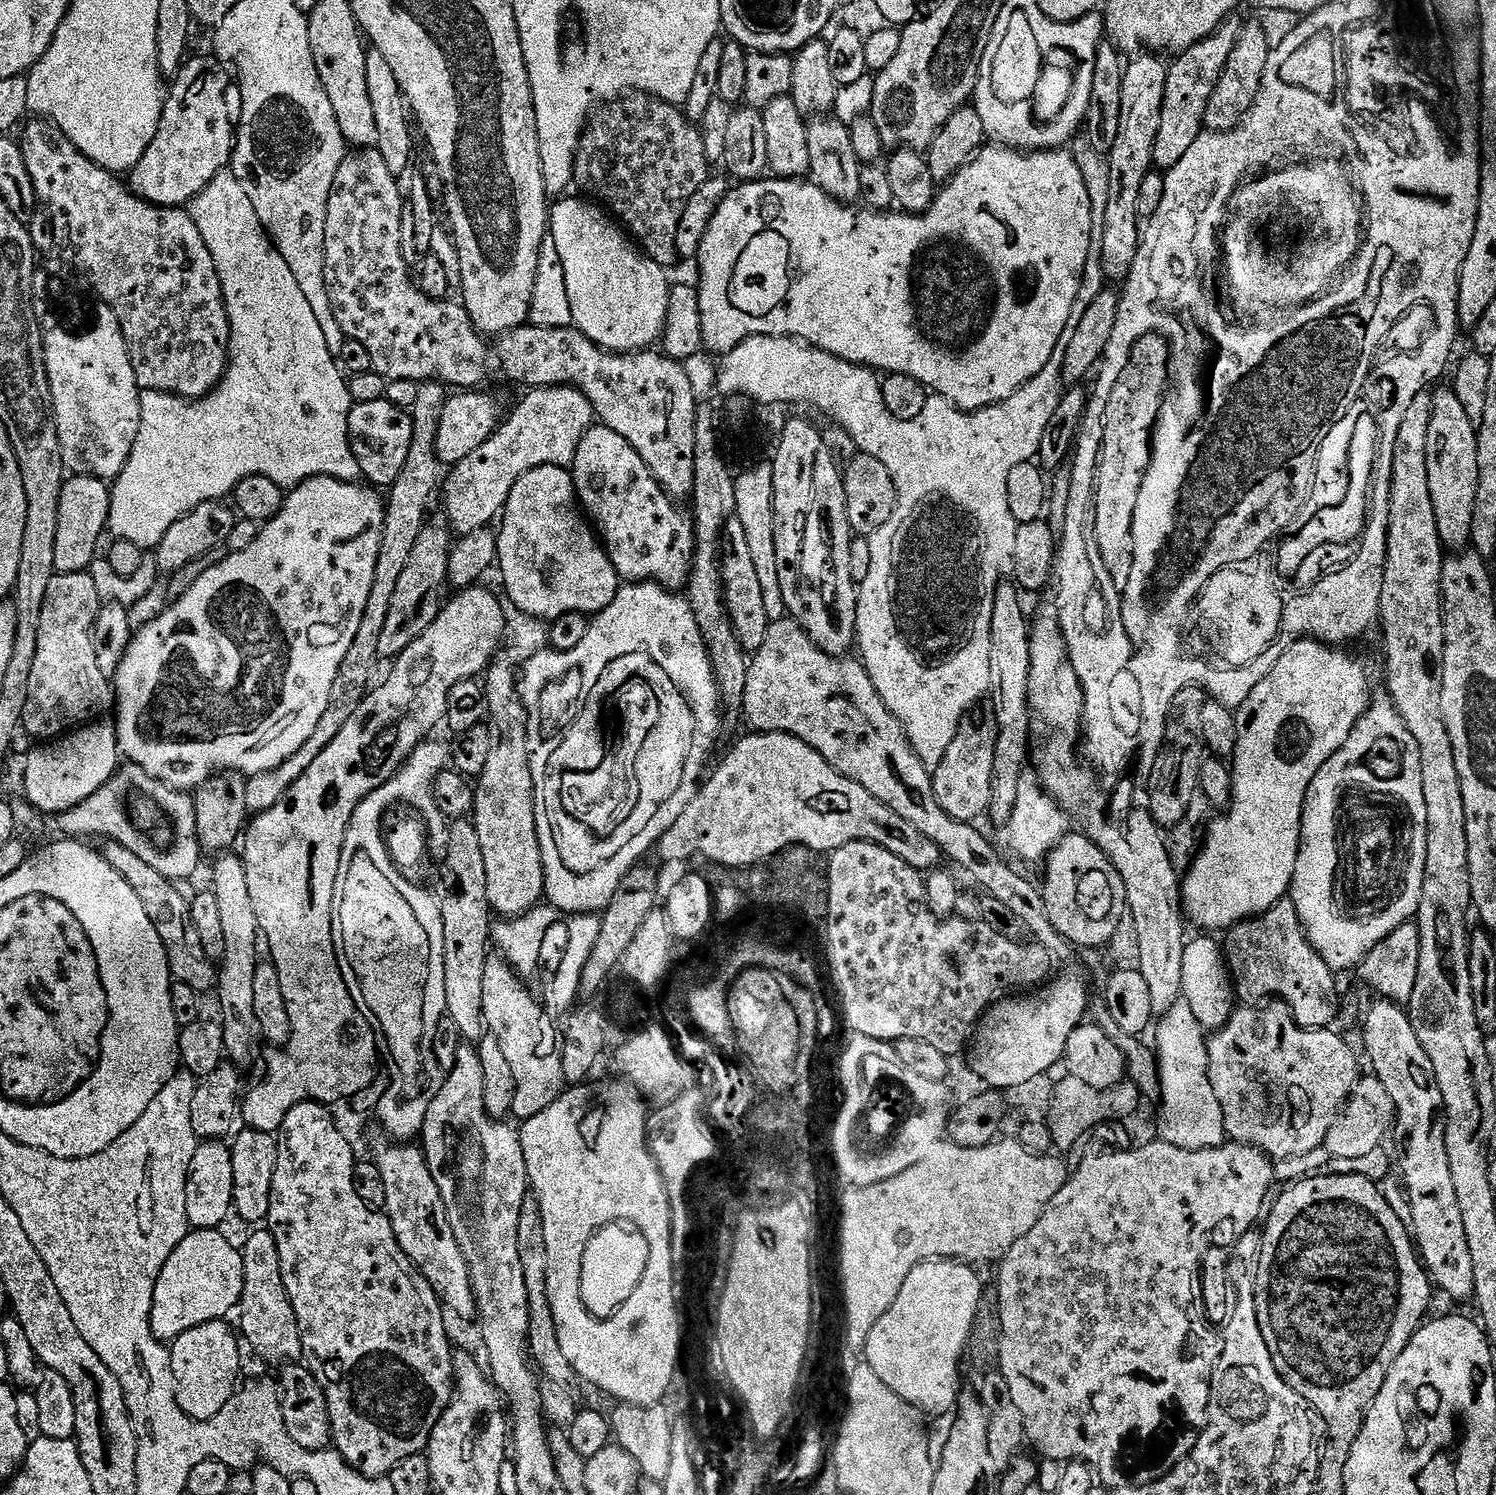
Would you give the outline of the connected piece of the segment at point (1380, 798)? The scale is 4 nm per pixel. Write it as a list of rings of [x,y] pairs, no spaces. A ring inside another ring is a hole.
[[[1387,698],[1373,699],[1360,720],[1354,726],[1350,738],[1344,745],[1320,767],[1314,782],[1310,782],[1308,797],[1304,803],[1304,813],[1300,823],[1300,853],[1294,866],[1294,878],[1290,889],[1290,898],[1298,910],[1300,925],[1304,927],[1306,938],[1320,951],[1320,957],[1334,970],[1352,968],[1363,964],[1364,959],[1374,950],[1382,938],[1386,938],[1398,926],[1409,923],[1418,910],[1418,902],[1422,898],[1422,882],[1426,866],[1426,798],[1422,798],[1422,762],[1418,758],[1418,742],[1414,742],[1414,734],[1406,730],[1402,718],[1397,714],[1396,707]]]

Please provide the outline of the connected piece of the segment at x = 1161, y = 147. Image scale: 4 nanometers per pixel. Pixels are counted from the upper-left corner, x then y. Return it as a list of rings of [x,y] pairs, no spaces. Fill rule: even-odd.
[[[1229,18],[1218,25],[1215,32],[1210,33],[1204,40],[1191,44],[1175,57],[1176,61],[1168,64],[1168,77],[1162,98],[1160,121],[1158,122],[1157,137],[1154,138],[1152,163],[1157,169],[1167,170],[1178,166],[1182,154],[1190,150],[1194,138],[1204,128],[1204,111],[1210,100],[1210,94],[1222,74],[1226,58],[1234,48],[1234,42],[1240,33],[1241,21]]]

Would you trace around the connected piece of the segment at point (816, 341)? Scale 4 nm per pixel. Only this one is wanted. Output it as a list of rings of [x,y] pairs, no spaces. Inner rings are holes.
[[[984,146],[980,151],[937,191],[932,197],[927,208],[919,214],[913,214],[908,210],[865,210],[860,206],[849,206],[839,200],[831,200],[824,191],[811,182],[803,179],[782,180],[779,178],[761,178],[751,182],[741,183],[733,187],[728,193],[728,197],[718,206],[716,213],[710,218],[708,229],[704,232],[704,237],[700,243],[700,254],[698,265],[700,264],[700,282],[698,281],[698,291],[700,297],[701,312],[701,338],[703,347],[712,354],[723,354],[729,352],[734,346],[738,346],[748,336],[790,336],[798,340],[805,341],[816,347],[834,354],[851,364],[863,364],[873,370],[879,370],[884,374],[897,372],[906,374],[918,382],[922,382],[924,387],[931,390],[935,395],[953,404],[962,412],[976,412],[979,408],[989,408],[992,404],[1000,404],[1010,394],[1014,394],[1030,378],[1034,378],[1042,370],[1042,366],[1053,363],[1058,349],[1062,344],[1062,337],[1069,331],[1068,319],[1074,310],[1074,302],[1078,298],[1080,283],[1084,277],[1084,267],[1088,261],[1088,252],[1094,246],[1094,225],[1092,222],[1092,207],[1090,206],[1090,194],[1086,190],[1086,182],[1082,178],[1082,170],[1078,170],[1078,162],[1074,162],[1071,151],[1068,150],[1017,150],[1007,146]]]

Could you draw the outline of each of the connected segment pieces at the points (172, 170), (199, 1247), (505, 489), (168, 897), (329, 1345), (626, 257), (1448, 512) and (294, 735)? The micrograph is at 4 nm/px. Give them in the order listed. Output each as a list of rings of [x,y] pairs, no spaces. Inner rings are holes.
[[[208,54],[194,56],[181,67],[179,72],[175,73],[173,80],[176,81],[173,84],[171,81],[170,87],[167,89],[166,99],[164,101],[164,113],[160,119],[158,130],[152,134],[152,145],[144,149],[140,161],[130,169],[130,177],[132,176],[132,180],[130,179],[130,187],[133,194],[144,197],[150,204],[159,204],[162,208],[179,208],[187,205],[219,172],[225,171],[232,162],[233,152],[228,148],[228,120],[224,120],[224,72],[220,72],[220,68],[216,68],[216,64],[208,64]]]
[[[198,1228],[189,1231],[186,1239],[174,1250],[174,1254],[166,1258],[166,1266],[162,1266],[162,1274],[158,1274],[158,1282],[154,1286],[154,1306],[150,1314],[152,1332],[157,1340],[164,1342],[194,1326],[223,1320],[229,1315],[227,1312],[231,1308],[233,1311],[239,1305],[244,1285],[244,1258],[241,1249],[237,1245],[235,1248],[222,1233],[223,1231],[215,1228]]]
[[[561,386],[559,388],[534,388],[531,389],[527,395],[528,397],[526,397],[525,400],[509,414],[509,416],[507,413],[506,419],[499,425],[499,427],[497,427],[496,431],[493,432],[491,438],[486,442],[482,442],[482,446],[478,446],[478,450],[474,450],[474,454],[466,454],[466,458],[462,458],[462,462],[451,465],[449,472],[452,473],[450,473],[449,476],[447,473],[446,479],[443,481],[442,496],[444,492],[444,512],[448,515],[448,521],[446,521],[446,524],[457,537],[461,538],[479,528],[489,527],[489,525],[492,524],[491,520],[494,519],[493,521],[495,521],[497,517],[503,513],[506,502],[510,498],[510,490],[514,490],[514,482],[518,482],[518,478],[522,478],[522,474],[526,474],[538,466],[558,466],[559,468],[568,468],[572,463],[574,454],[578,450],[578,442],[582,442],[582,438],[588,433],[589,428],[593,427],[594,413],[592,411],[592,403],[587,400],[584,393],[579,392],[577,388],[571,386]]]
[[[115,842],[109,843],[107,847],[106,855],[110,866],[114,866],[114,870],[118,870],[118,874],[122,874],[126,882],[130,882],[134,894],[142,898],[142,906],[146,906],[146,914],[150,922],[154,922],[158,930],[158,938],[162,938],[168,955],[168,969],[172,972],[173,981],[186,983],[191,990],[199,994],[205,994],[211,988],[213,991],[218,984],[218,968],[208,957],[206,950],[202,950],[202,938],[198,938],[192,925],[190,901],[182,898],[182,894],[178,894],[173,881],[162,878],[162,874],[158,874],[154,866],[142,862],[142,858],[134,854],[134,850],[126,850],[126,846]]]
[[[307,1100],[294,1106],[282,1122],[276,1136],[278,1146],[278,1162],[274,1166],[274,1182],[270,1190],[270,1210],[266,1221],[267,1231],[271,1232],[278,1246],[278,1258],[282,1270],[282,1282],[286,1286],[286,1294],[294,1306],[294,1314],[298,1318],[298,1330],[302,1338],[303,1359],[312,1377],[322,1386],[328,1417],[332,1427],[332,1444],[340,1451],[339,1459],[364,1476],[384,1478],[392,1473],[394,1466],[411,1456],[421,1455],[427,1449],[428,1439],[438,1422],[438,1418],[448,1409],[448,1403],[454,1395],[454,1351],[448,1341],[448,1328],[444,1325],[445,1309],[430,1286],[428,1279],[410,1262],[408,1255],[398,1246],[398,1238],[394,1238],[394,1230],[390,1226],[387,1215],[383,1211],[368,1208],[362,1198],[358,1198],[358,1190],[354,1190],[354,1170],[358,1159],[352,1153],[353,1141],[347,1140],[338,1132],[334,1118],[329,1109],[314,1100]]]
[[[584,198],[579,199],[560,200],[557,204],[553,203],[550,208],[550,239],[558,250],[558,258],[562,258],[562,271],[566,274],[566,294],[570,294],[572,323],[579,332],[586,334],[586,338],[590,338],[600,348],[605,348],[609,354],[627,354],[629,352],[651,349],[655,345],[652,343],[655,340],[657,343],[661,339],[668,316],[669,273],[661,264],[644,255],[643,251],[630,239],[627,231],[599,203],[589,202]]]
[[[1448,386],[1432,392],[1430,434],[1426,434],[1426,474],[1430,474],[1430,502],[1434,502],[1434,518],[1438,522],[1441,544],[1448,550],[1467,549],[1472,539],[1470,522],[1474,518],[1474,494],[1478,490],[1476,424],[1470,414],[1466,414],[1462,402],[1458,402],[1458,394]]]
[[[311,476],[304,480],[285,495],[280,513],[259,529],[254,542],[250,542],[246,550],[229,552],[224,561],[202,574],[182,598],[169,603],[158,618],[133,635],[114,677],[114,723],[120,750],[127,763],[138,765],[168,788],[195,790],[225,770],[245,777],[269,772],[302,750],[310,734],[314,734],[318,727],[322,714],[326,714],[326,706],[334,690],[334,678],[338,678],[342,658],[346,658],[350,646],[354,646],[358,626],[362,626],[362,614],[366,614],[366,602],[370,600],[382,546],[386,507],[382,496],[376,492],[379,491],[363,483],[329,476]]]

